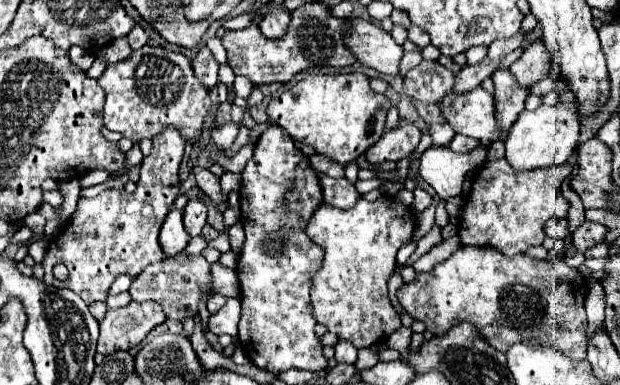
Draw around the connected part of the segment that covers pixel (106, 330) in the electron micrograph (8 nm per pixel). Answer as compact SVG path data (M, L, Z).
M132 301L122 309L108 309L104 321L100 321L98 353L108 355L120 349L128 351L164 321L166 317L162 313L162 307L154 301Z

